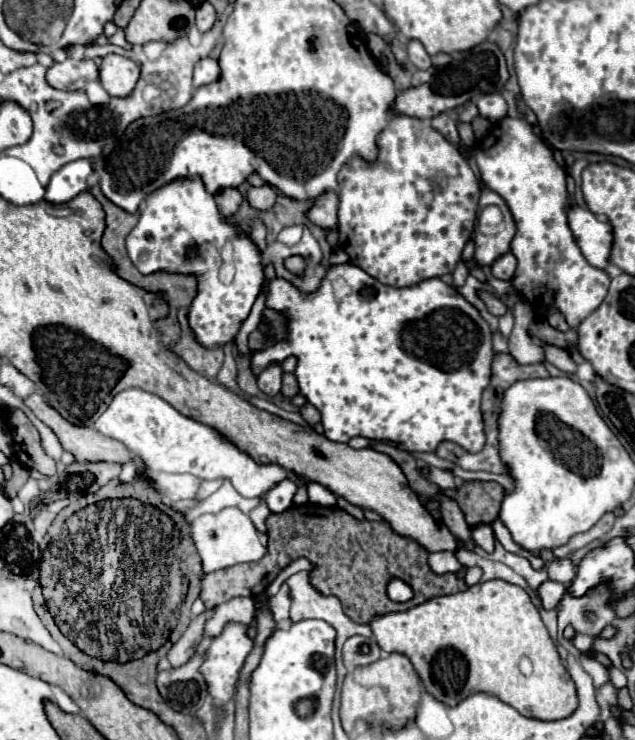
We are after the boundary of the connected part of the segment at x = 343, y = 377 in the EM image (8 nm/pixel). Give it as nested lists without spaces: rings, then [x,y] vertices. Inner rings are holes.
[[[347,263],[329,267],[321,287],[311,295],[301,295],[291,283],[273,279],[267,293],[267,305],[287,311],[291,327],[289,341],[279,341],[253,353],[251,367],[255,373],[261,373],[271,361],[285,361],[289,355],[295,355],[299,359],[295,377],[301,393],[321,411],[325,437],[331,441],[347,443],[351,437],[387,439],[409,453],[435,451],[441,441],[453,441],[469,453],[477,453],[485,445],[479,403],[491,377],[491,329],[455,287],[449,287],[441,279],[425,279],[413,287],[397,289],[379,283],[357,265]]]

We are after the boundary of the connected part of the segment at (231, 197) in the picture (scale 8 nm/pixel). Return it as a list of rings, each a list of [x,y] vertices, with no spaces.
[[[223,189],[223,191],[219,191],[215,195],[215,201],[217,201],[217,207],[219,207],[221,215],[225,219],[229,219],[229,217],[233,217],[237,213],[243,197],[241,197],[241,193],[237,189]]]

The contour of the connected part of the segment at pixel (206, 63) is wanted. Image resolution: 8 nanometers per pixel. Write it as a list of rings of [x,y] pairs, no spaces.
[[[205,57],[205,59],[201,59],[201,61],[195,65],[195,81],[193,81],[195,87],[213,83],[213,81],[217,81],[217,79],[219,79],[219,65],[217,65],[215,59]]]

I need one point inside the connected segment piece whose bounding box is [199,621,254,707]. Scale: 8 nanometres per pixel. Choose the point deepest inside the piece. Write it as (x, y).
(224, 658)

